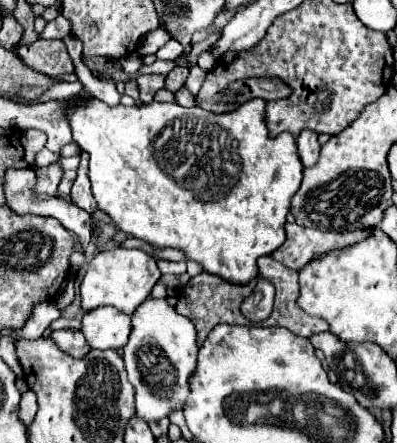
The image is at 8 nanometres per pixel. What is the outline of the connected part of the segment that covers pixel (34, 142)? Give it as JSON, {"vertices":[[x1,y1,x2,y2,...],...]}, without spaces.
{"vertices":[[24,129,22,131,22,147,24,147,24,159,26,163,34,161,34,155,45,147,46,134,44,131,36,131,36,129]]}

